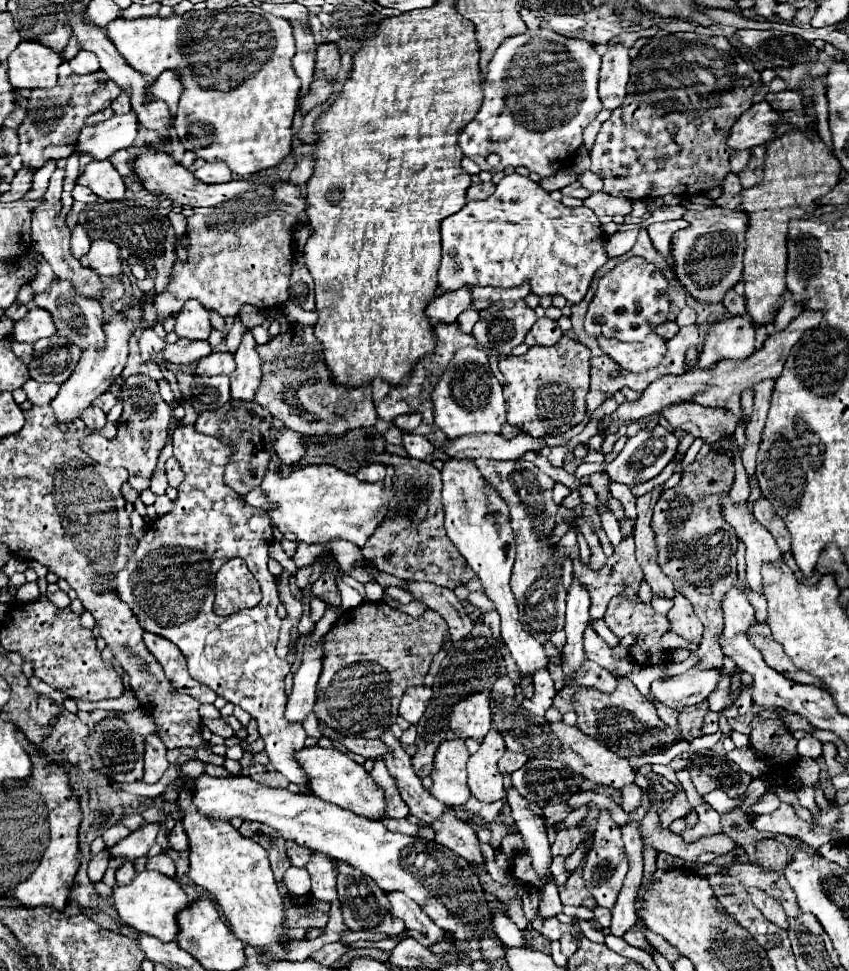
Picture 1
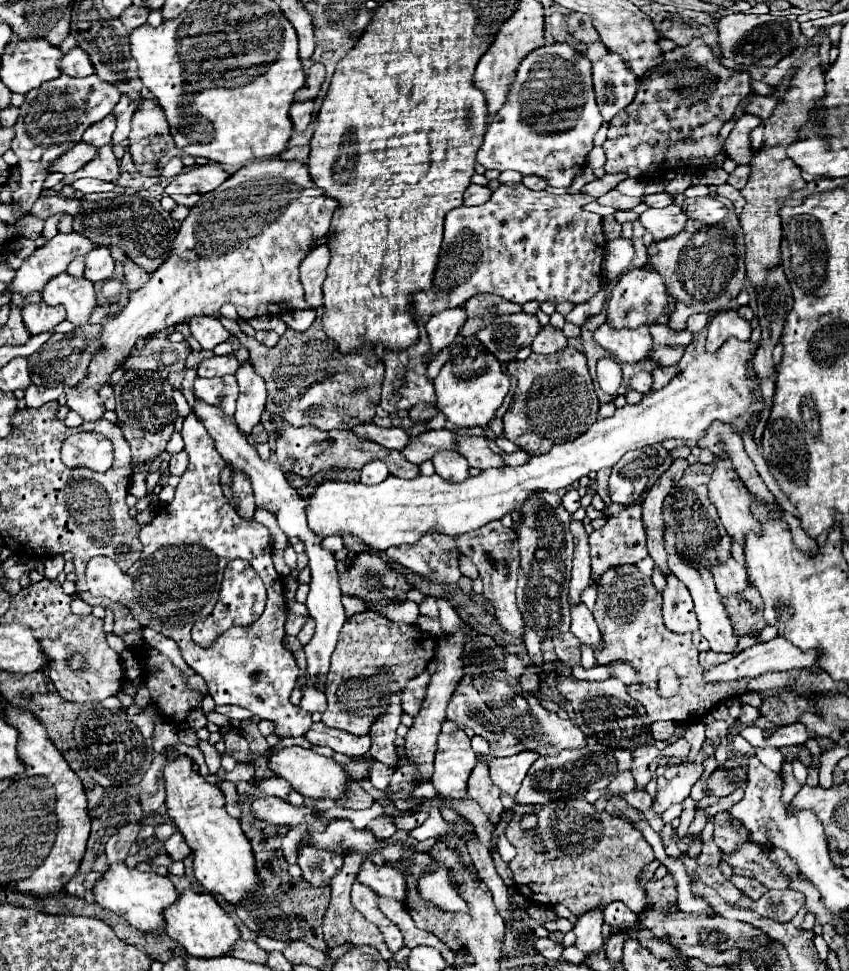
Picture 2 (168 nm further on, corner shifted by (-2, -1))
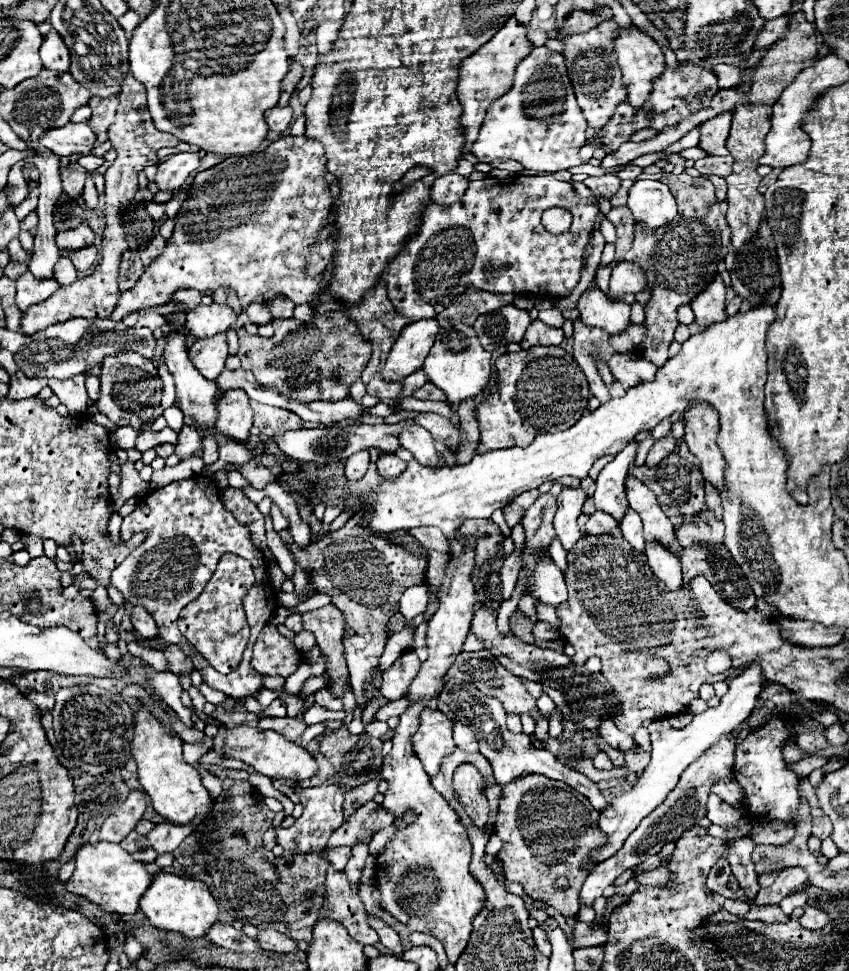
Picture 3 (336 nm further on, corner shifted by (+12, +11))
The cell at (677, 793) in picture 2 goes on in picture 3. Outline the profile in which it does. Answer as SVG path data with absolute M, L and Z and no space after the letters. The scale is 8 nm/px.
M752 664L730 682L728 692L722 696L722 700L716 708L708 708L706 712L696 714L694 720L686 728L682 728L682 730L672 728L666 718L652 720L652 724L648 726L650 740L652 740L652 760L648 764L648 768L644 770L644 774L638 778L638 782L632 788L626 788L626 790L618 792L612 798L612 802L608 804L608 808L604 808L604 812L600 812L598 826L606 836L606 844L598 850L592 850L590 864L600 864L606 858L614 856L622 848L622 844L626 842L630 832L634 832L638 828L642 818L646 818L658 804L662 804L662 800L668 796L668 792L678 784L680 774L700 754L704 754L722 734L732 732L736 726L740 726L752 714L764 684L766 684L766 680L762 676L760 664Z

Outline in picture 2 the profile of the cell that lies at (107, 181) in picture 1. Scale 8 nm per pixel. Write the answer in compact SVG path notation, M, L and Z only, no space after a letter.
M102 146L98 150L96 160L88 162L84 168L72 174L72 180L78 180L78 178L96 178L102 182L116 182L120 178L120 166L112 154L112 146Z

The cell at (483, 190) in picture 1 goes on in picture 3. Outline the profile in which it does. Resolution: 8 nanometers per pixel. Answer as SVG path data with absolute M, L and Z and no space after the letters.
M450 172L448 176L440 176L434 180L430 202L440 206L450 206L464 196L466 188L468 188L468 180L456 172Z

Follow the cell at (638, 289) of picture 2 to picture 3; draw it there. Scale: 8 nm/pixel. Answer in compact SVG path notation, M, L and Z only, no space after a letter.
M618 262L612 268L612 278L610 278L610 298L624 294L624 292L640 292L646 288L646 276L644 270L634 264L634 262Z

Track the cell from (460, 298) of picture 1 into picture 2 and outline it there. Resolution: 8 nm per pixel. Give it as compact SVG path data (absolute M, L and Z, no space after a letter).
M450 308L444 312L436 312L426 322L426 332L428 332L428 338L432 342L432 350L430 350L428 360L432 360L442 348L446 348L454 342L454 338L458 336L464 322L466 322L464 308Z

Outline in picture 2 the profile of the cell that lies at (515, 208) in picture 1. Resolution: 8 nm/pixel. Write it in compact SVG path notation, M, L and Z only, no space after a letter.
M500 184L492 198L482 206L460 206L446 214L444 242L436 264L434 284L428 292L414 294L414 310L418 314L436 314L446 308L462 306L476 294L498 294L510 302L524 304L528 300L550 300L554 304L588 302L602 284L602 256L606 238L602 232L602 218L586 212L582 206L594 202L586 194L556 196L550 192L534 192L524 184Z

